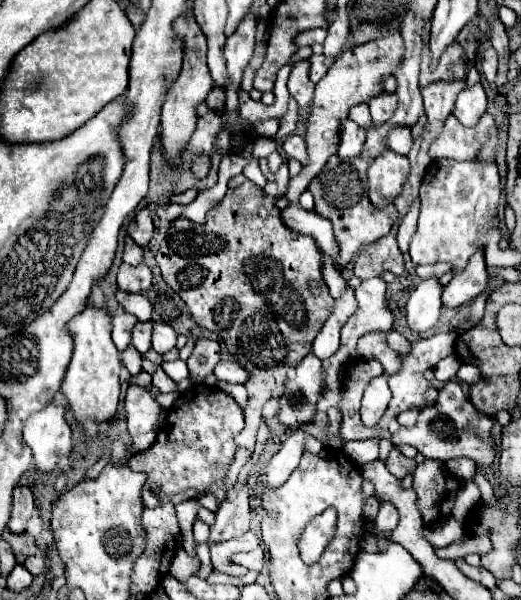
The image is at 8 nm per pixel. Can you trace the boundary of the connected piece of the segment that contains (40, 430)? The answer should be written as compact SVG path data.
M52 402L50 406L46 406L42 412L32 416L24 424L24 442L30 446L34 454L34 466L40 472L52 472L56 464L60 462L60 458L70 456L72 452L72 430L68 428L68 422L64 420L64 412L66 412L64 406L56 406Z

